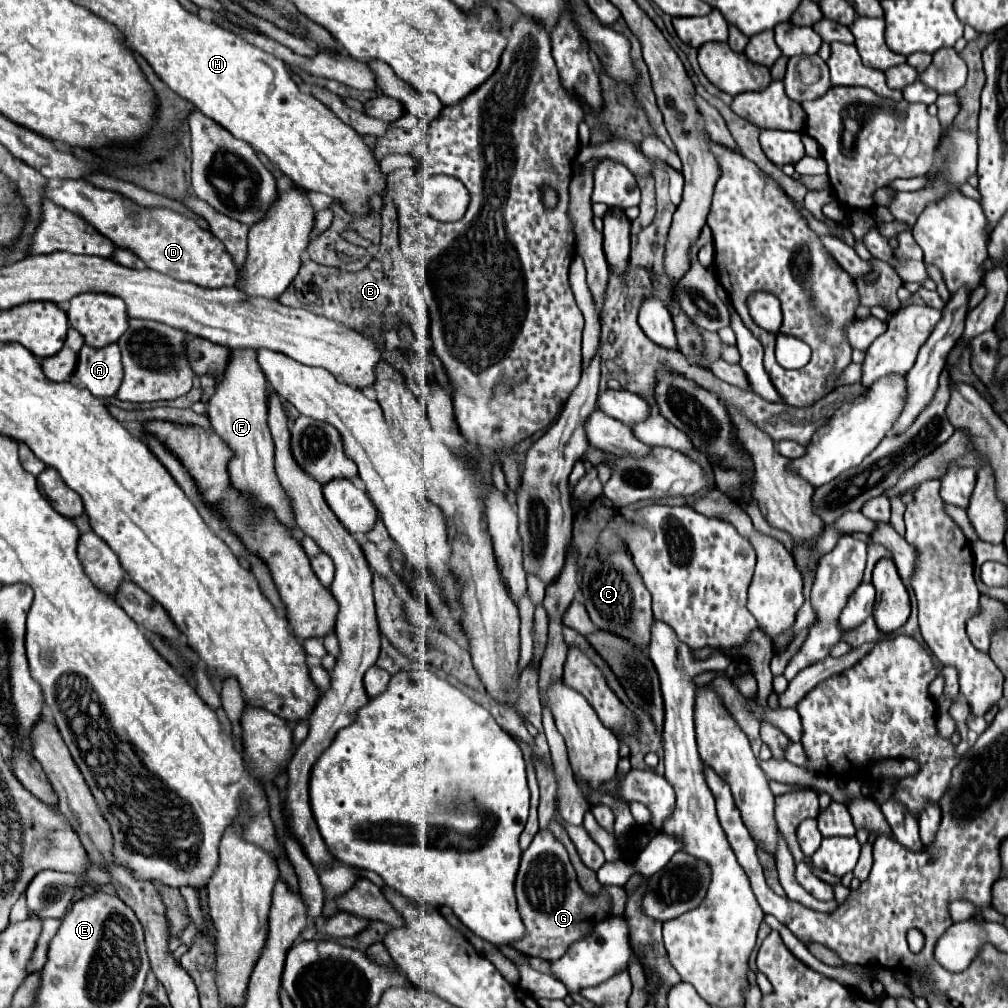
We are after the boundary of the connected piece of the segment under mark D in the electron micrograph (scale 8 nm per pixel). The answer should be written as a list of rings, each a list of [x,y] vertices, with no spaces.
[[[62,179],[62,187],[46,185],[44,193],[56,205],[82,215],[90,225],[96,227],[104,237],[108,237],[118,247],[132,249],[146,267],[174,277],[178,281],[190,281],[200,287],[230,287],[238,281],[238,269],[232,263],[224,243],[216,239],[210,231],[200,229],[192,219],[178,215],[166,207],[152,207],[134,213],[134,205],[114,191],[96,189],[84,179]]]

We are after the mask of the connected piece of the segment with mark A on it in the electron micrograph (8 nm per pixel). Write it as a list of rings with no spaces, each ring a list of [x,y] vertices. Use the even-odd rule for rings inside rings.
[[[110,343],[102,349],[84,345],[78,353],[76,373],[72,375],[70,383],[80,389],[88,389],[96,397],[112,397],[122,383],[118,343]]]

